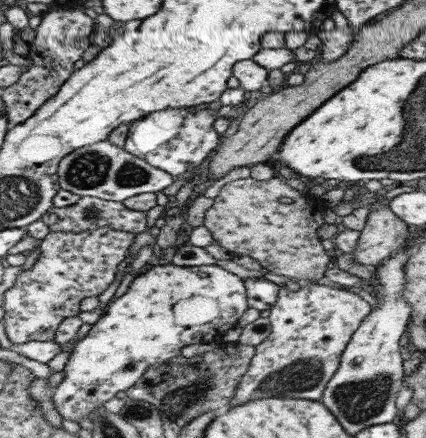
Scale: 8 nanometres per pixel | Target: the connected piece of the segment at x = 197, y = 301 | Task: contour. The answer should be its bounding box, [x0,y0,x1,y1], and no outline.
[51,262,248,422]

